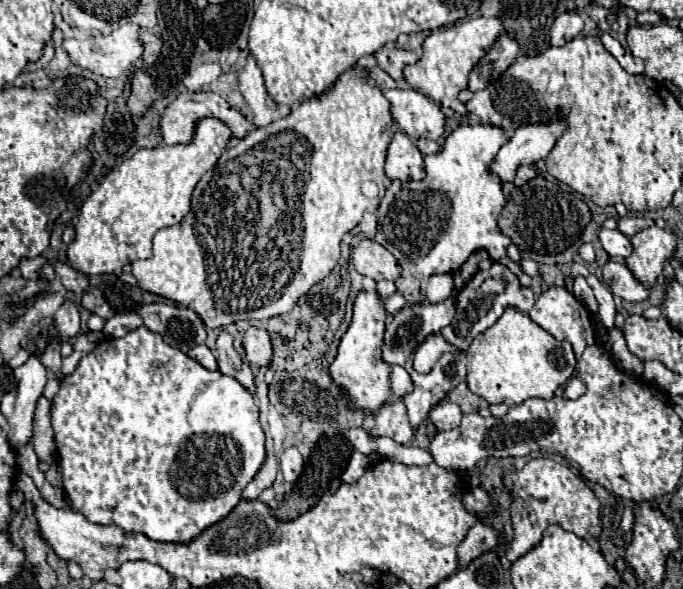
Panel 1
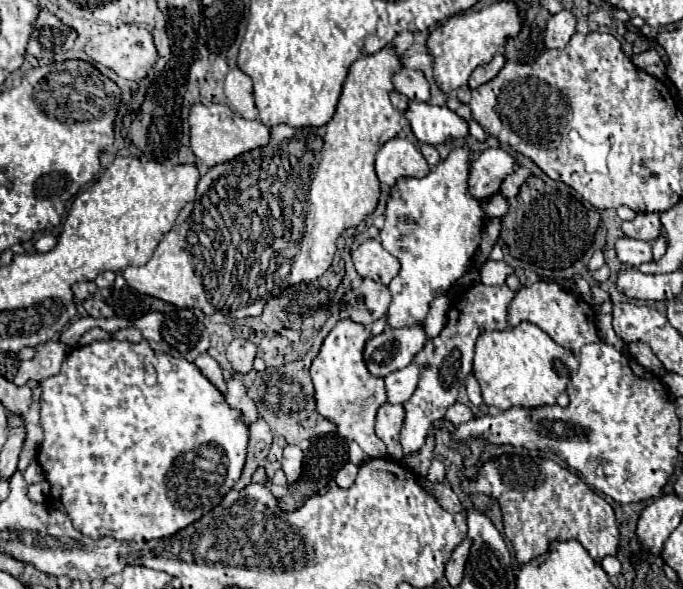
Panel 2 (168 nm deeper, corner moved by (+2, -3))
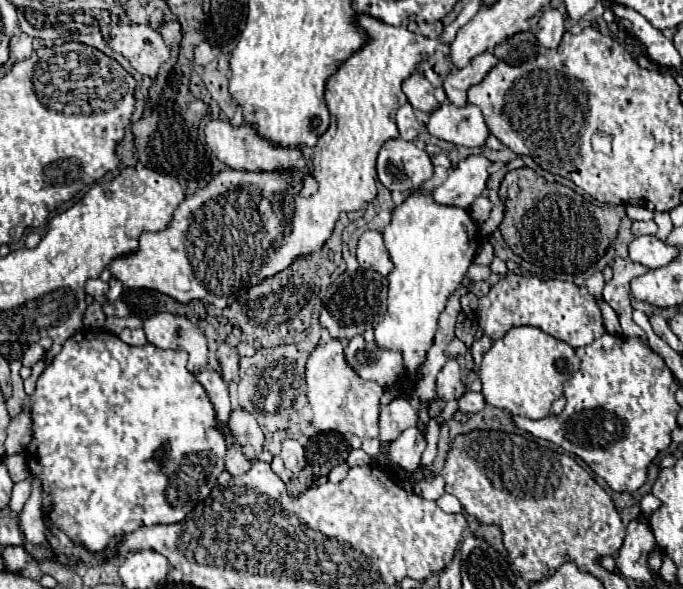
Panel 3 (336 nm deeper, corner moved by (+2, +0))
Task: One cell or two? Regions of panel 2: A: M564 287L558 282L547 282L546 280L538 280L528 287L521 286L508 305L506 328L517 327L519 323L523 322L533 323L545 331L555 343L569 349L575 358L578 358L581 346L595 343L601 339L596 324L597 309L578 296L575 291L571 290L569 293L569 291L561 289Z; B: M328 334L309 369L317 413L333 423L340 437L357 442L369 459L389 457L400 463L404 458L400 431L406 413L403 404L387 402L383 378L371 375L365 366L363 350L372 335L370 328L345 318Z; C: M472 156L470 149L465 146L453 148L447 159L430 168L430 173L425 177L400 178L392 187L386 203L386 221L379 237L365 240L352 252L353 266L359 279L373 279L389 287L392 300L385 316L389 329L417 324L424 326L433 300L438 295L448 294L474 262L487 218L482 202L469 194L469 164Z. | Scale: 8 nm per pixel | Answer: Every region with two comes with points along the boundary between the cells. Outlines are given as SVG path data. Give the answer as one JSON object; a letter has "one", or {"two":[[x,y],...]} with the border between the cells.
{"A":"one","B":{"two":[[386,402],[376,412],[374,431],[376,436],[385,445],[387,456]]},"C":{"two":[[379,237],[379,242],[399,264],[398,272],[388,285]]}}

